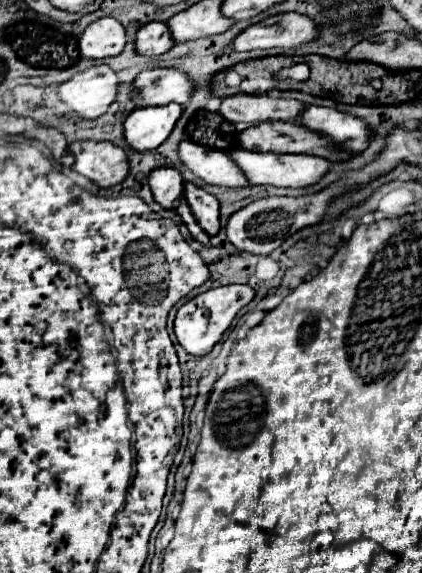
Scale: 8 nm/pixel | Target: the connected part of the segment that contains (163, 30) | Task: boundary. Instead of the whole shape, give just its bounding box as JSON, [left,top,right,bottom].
[135,23,173,57]

